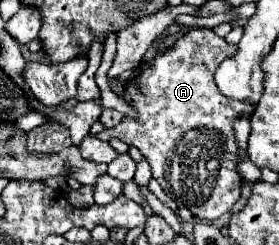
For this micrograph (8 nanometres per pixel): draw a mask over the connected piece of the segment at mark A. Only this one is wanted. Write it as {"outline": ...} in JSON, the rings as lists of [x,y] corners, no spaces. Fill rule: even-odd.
{"outline":[[[202,27],[196,31],[188,31],[182,39],[174,43],[172,49],[168,49],[164,55],[156,55],[150,69],[146,69],[142,75],[128,83],[126,101],[140,115],[140,119],[122,119],[122,123],[118,123],[116,127],[96,134],[102,141],[120,139],[126,145],[136,147],[148,159],[152,177],[162,185],[164,193],[172,197],[178,207],[188,207],[190,213],[202,221],[216,221],[218,217],[228,213],[228,209],[238,201],[242,187],[240,173],[236,171],[238,147],[232,123],[240,115],[248,113],[252,105],[224,97],[214,83],[214,73],[218,65],[232,55],[236,55],[236,45],[228,45],[212,29]]]}

